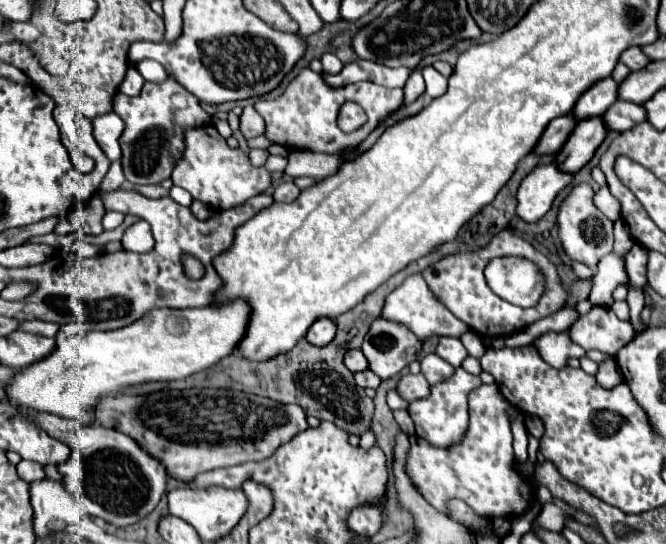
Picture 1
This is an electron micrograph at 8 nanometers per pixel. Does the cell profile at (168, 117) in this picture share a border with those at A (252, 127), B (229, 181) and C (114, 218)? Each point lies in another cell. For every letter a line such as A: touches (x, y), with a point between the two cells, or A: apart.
A: apart
B: touches (182, 143)
C: apart

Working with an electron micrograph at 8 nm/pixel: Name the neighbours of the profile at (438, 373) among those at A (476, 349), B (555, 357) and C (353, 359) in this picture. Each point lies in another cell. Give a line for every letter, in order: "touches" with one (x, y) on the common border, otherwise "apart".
A: apart
B: apart
C: apart

